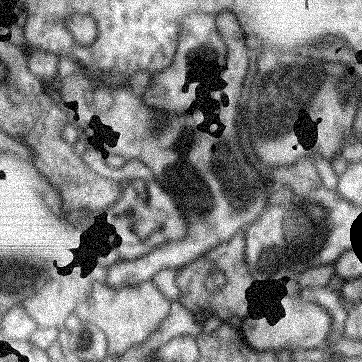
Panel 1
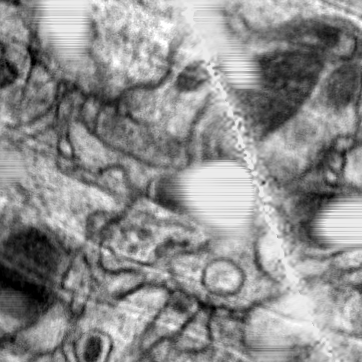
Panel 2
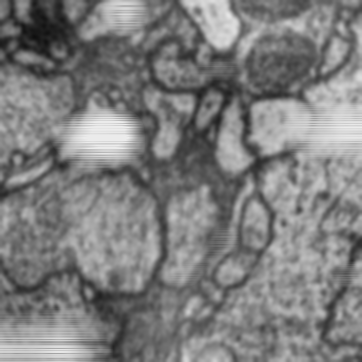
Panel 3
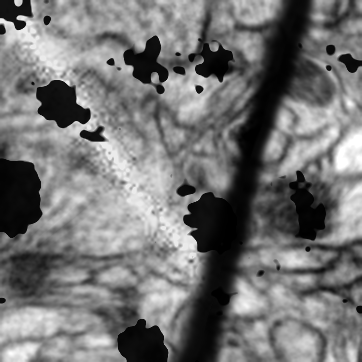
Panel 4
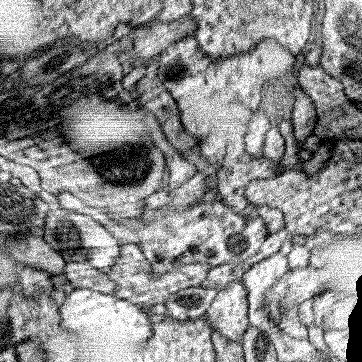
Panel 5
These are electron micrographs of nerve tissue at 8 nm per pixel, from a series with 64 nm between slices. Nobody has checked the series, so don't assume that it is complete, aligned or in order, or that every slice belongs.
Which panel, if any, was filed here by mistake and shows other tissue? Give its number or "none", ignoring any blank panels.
3

